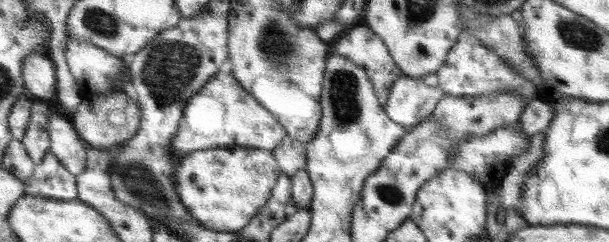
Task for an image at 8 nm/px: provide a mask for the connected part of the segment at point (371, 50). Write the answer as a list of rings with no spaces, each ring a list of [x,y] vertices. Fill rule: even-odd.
[[[361,25],[347,31],[347,35],[341,34],[334,45],[334,54],[366,70],[377,91],[378,100],[385,109],[393,83],[404,75],[402,69],[391,59],[381,37],[369,27]]]

